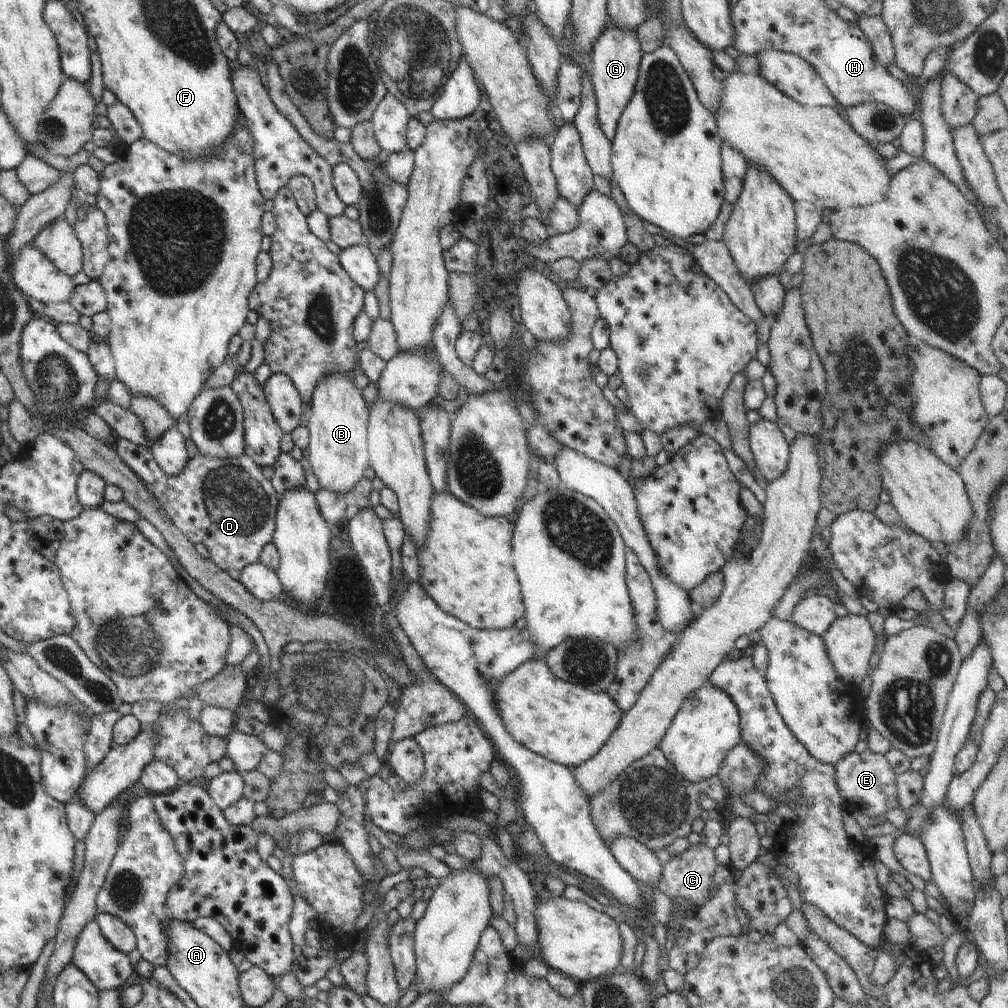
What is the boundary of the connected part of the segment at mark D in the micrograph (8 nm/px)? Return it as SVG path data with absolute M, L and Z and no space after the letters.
M117 437L112 444L118 456L143 480L145 487L159 500L166 511L168 520L172 521L180 532L193 544L204 544L209 558L227 572L234 580L239 580L242 569L260 562L260 553L267 544L273 542L275 516L277 515L280 495L272 483L264 477L262 469L248 456L237 459L219 459L206 455L189 458L178 476L167 475L153 459L149 447L135 445L126 439Z

